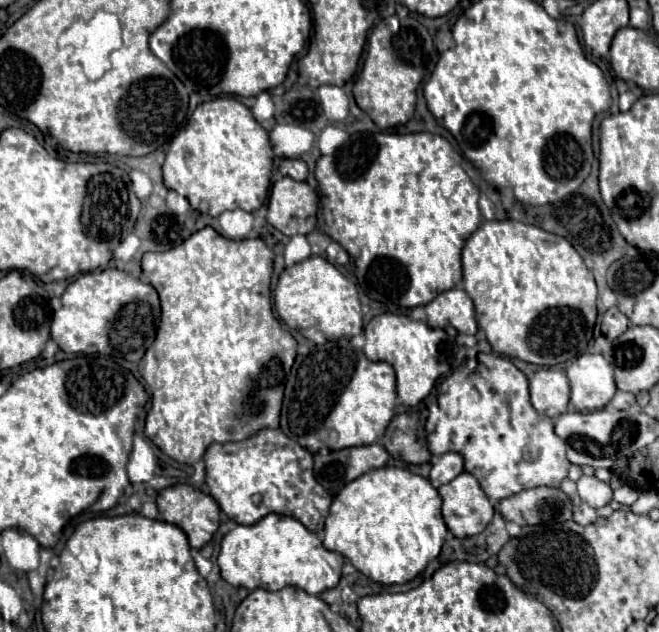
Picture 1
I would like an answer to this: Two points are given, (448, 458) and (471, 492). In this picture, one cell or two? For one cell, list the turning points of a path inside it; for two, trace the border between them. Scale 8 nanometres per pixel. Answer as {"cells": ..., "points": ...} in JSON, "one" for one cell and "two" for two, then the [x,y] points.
{"cells":"two","points":[[438,490],[439,487],[450,483],[455,477],[464,472]]}

